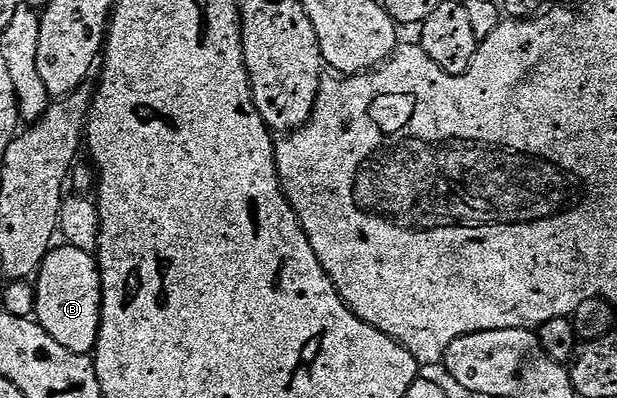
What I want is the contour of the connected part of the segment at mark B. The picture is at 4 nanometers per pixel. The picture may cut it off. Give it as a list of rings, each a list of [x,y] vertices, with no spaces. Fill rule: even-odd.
[[[63,243],[63,246],[52,248],[47,257],[39,267],[35,287],[35,312],[34,320],[38,321],[57,343],[68,347],[95,346],[99,341],[99,317],[103,313],[103,274],[99,271],[98,260],[87,254],[86,248],[70,243]]]

